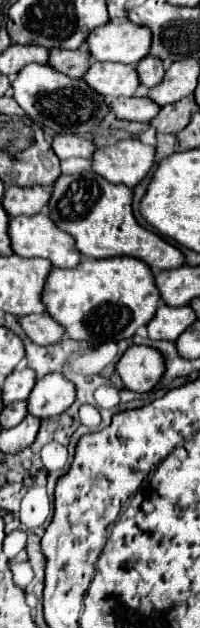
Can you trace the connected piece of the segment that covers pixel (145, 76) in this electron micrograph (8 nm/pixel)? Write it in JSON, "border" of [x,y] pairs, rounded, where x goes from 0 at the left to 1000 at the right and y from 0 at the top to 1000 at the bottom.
{"border":[[[730,91],[730,94],[710,94],[710,97],[680,104],[680,113],[690,113],[700,135],[730,135],[730,139],[770,139],[770,135],[800,132],[810,123],[820,123],[810,97],[780,94],[780,91]]]}

